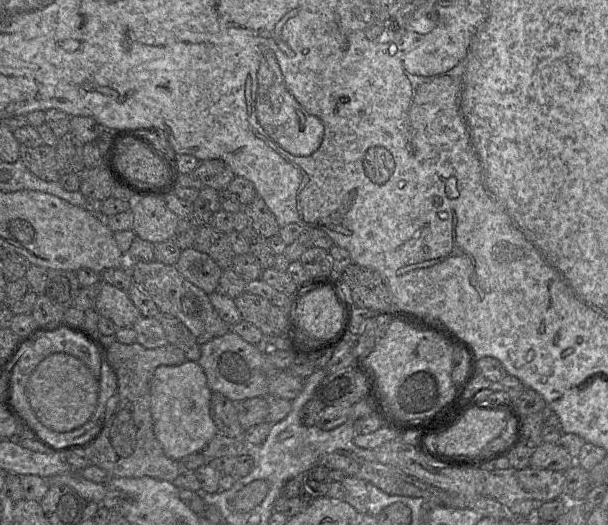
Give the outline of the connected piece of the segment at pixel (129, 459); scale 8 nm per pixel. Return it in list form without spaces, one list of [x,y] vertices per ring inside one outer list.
[[[115,340],[111,345],[104,345],[104,353],[110,362],[117,381],[116,402],[108,421],[99,435],[84,449],[91,465],[107,471],[112,477],[139,478],[152,477],[159,480],[174,482],[180,475],[180,464],[170,459],[154,435],[151,414],[151,380],[155,369],[160,365],[180,365],[185,362],[184,352],[175,345],[167,343],[156,348],[146,348],[134,342],[125,344]]]

